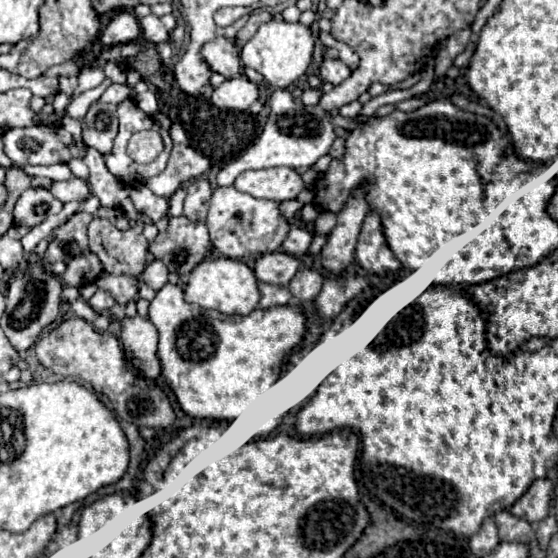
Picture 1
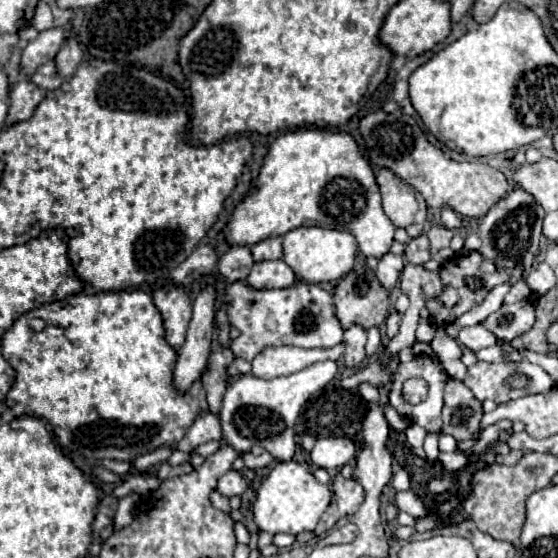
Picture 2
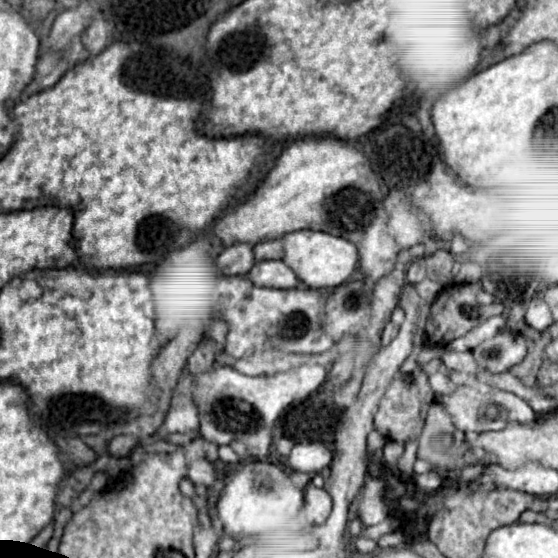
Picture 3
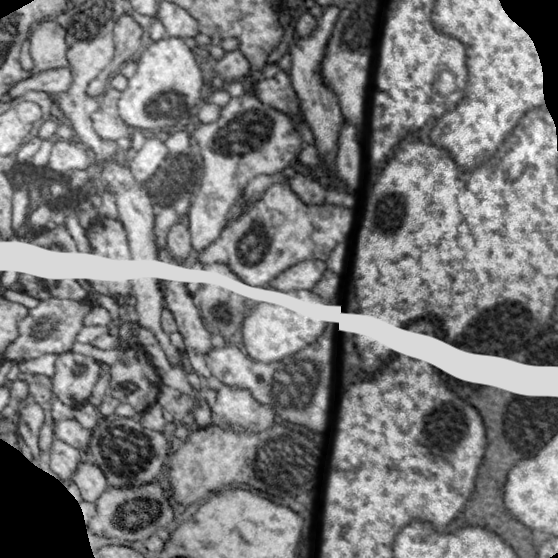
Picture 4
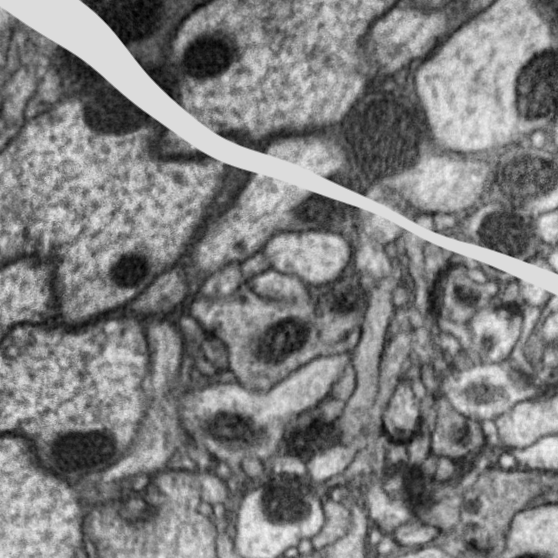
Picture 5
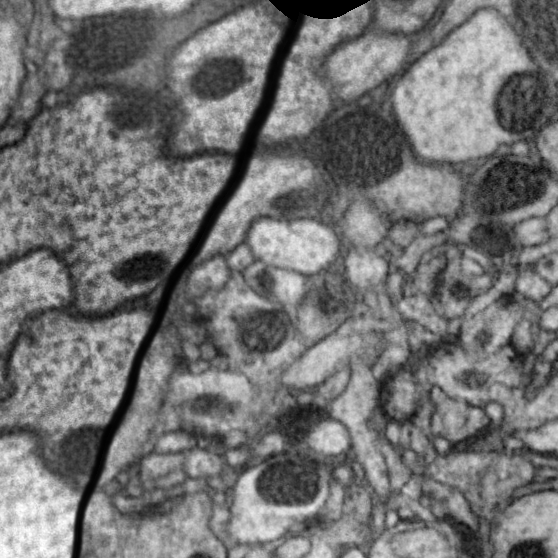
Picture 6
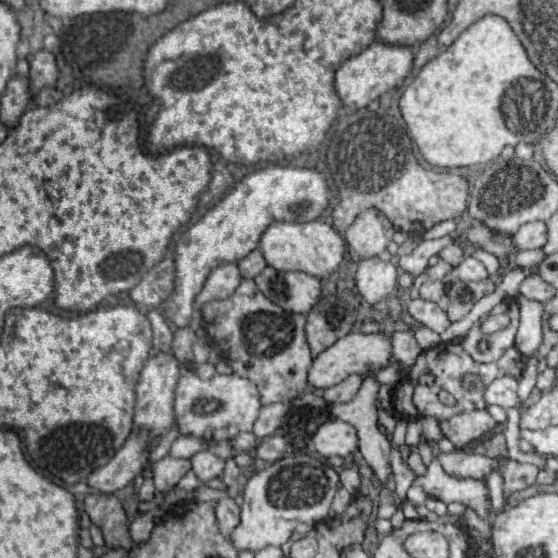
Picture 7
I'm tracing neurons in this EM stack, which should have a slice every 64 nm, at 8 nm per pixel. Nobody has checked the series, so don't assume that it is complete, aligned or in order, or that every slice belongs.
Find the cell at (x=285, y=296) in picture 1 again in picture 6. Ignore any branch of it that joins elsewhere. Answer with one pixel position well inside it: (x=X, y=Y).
(x=240, y=258)

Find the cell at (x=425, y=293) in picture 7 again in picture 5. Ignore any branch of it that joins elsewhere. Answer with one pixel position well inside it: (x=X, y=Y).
(x=434, y=266)

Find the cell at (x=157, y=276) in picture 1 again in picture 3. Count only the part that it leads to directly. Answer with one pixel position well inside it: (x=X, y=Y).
(x=387, y=294)

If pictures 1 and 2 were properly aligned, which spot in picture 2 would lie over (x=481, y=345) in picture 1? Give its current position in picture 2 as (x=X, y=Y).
(x=75, y=231)

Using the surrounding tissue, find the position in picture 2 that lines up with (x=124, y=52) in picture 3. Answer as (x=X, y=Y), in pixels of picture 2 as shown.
(x=94, y=76)

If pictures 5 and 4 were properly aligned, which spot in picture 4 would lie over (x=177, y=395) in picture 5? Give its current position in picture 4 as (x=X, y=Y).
(x=320, y=129)

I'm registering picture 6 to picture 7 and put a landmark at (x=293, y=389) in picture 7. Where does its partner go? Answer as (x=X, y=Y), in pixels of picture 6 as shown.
(x=284, y=386)

